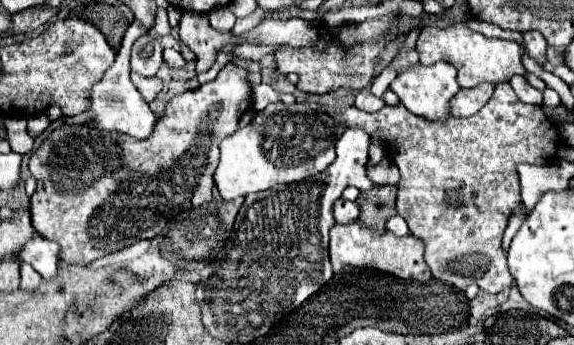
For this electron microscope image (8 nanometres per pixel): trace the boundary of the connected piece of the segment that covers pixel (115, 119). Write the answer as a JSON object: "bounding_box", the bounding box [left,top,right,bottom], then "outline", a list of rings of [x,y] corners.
{"bounding_box":[87,22,159,138],"outline":[[[133,22],[125,36],[123,36],[123,44],[119,48],[119,54],[113,62],[113,66],[105,72],[105,78],[93,86],[91,90],[91,106],[87,108],[87,112],[93,116],[87,124],[93,126],[93,128],[99,128],[99,130],[115,130],[115,132],[121,132],[121,134],[129,134],[133,138],[147,138],[151,136],[151,132],[155,130],[155,124],[159,122],[159,116],[149,108],[149,104],[143,100],[143,96],[139,94],[139,90],[133,86],[131,78],[129,78],[129,54],[131,54],[131,46],[133,42],[145,34],[145,30]]]}

